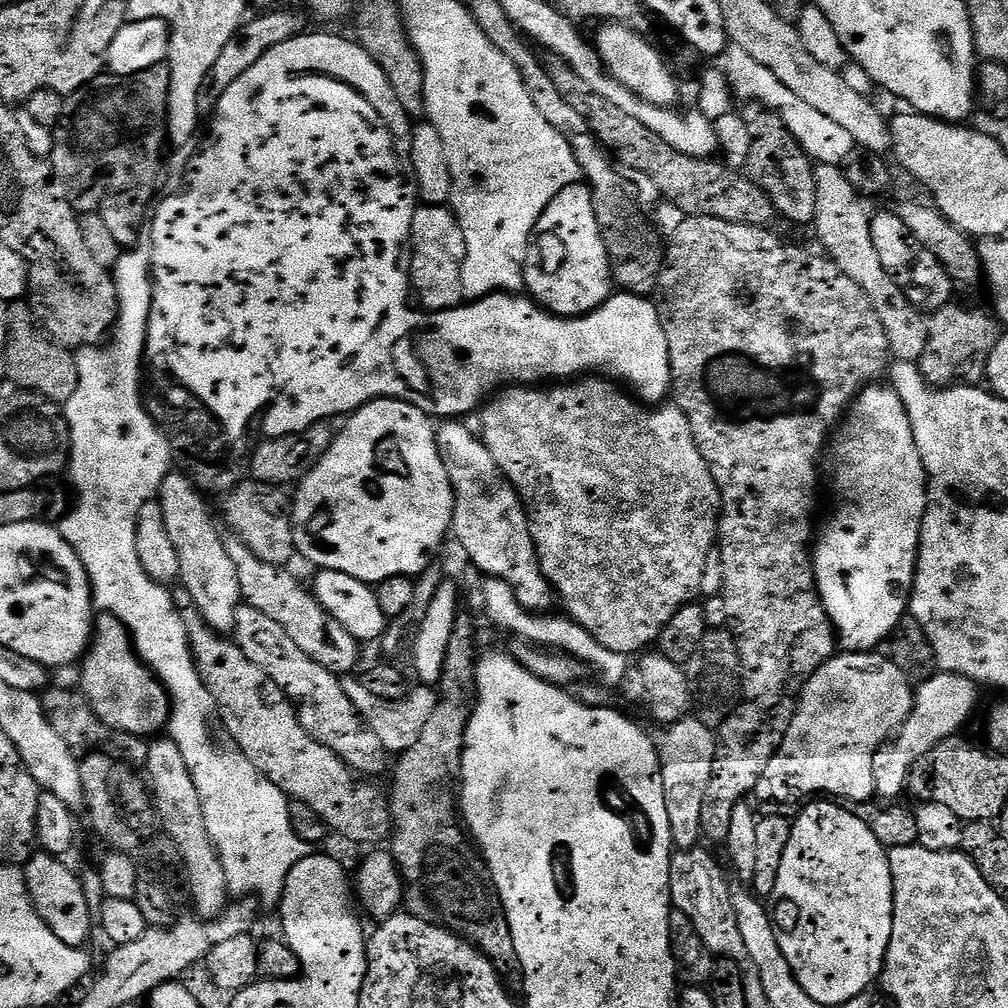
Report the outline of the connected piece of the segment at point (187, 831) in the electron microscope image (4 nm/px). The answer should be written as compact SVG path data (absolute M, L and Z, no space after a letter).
M156 738L149 744L152 745L148 748L148 757L144 764L148 767L146 780L150 785L155 815L159 823L161 820L168 827L165 828L167 835L176 841L181 850L181 857L184 859L182 872L184 876L188 875L188 888L192 891L193 902L196 903L195 915L200 918L215 917L229 899L229 886L222 870L222 862L216 857L216 847L206 830L198 792L194 790L190 770L186 770L186 758L182 758L178 746L171 738Z

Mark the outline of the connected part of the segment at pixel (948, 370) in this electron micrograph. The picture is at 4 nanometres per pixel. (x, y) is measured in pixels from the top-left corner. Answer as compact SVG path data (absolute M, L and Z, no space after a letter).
M949 302L927 317L928 337L926 350L920 355L918 367L925 384L947 388L957 382L968 382L971 376L978 377L985 367L988 355L1002 335L1002 328L991 315L963 308L957 302Z

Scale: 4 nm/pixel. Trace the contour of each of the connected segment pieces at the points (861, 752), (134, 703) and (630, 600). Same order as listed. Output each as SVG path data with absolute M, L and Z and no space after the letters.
M845 651L820 664L812 675L803 681L792 721L780 748L770 758L769 765L756 784L755 795L760 795L764 800L776 800L783 792L801 792L802 795L808 796L804 798L821 796L839 798L841 801L853 800L857 806L869 803L876 796L874 758L900 731L911 713L914 699L913 685L904 672L898 670L898 666L887 655L876 655L875 651Z
M113 616L100 619L95 621L94 635L79 665L79 691L88 698L96 696L95 714L113 733L125 732L128 736L147 738L163 733L170 719L168 693L136 655L124 623Z
M576 378L571 382L556 382L551 386L508 386L503 390L505 392L497 391L479 409L478 435L492 456L493 464L499 468L501 477L511 485L527 511L532 541L536 547L536 560L540 563L542 574L552 585L559 603L560 600L564 603L564 608L568 611L565 612L567 619L578 627L585 628L598 643L606 646L606 650L625 654L643 653L648 643L658 640L660 632L672 616L695 597L692 595L700 588L708 555L711 552L713 555L718 540L718 521L722 515L720 488L710 474L708 461L705 460L700 445L692 436L688 415L679 406L645 406L607 378Z

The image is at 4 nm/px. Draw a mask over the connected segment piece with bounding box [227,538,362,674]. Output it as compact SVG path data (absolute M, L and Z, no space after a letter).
M229 539L227 545L230 562L234 562L234 570L238 570L238 586L243 603L247 607L262 610L262 614L266 614L266 618L270 618L270 622L278 622L278 626L282 626L282 630L286 632L290 642L294 642L294 646L298 646L298 650L302 650L302 654L306 654L314 662L318 662L318 666L337 674L352 674L357 671L356 663L360 660L361 641L353 637L346 626L325 611L307 587L306 589L300 588L299 582L283 567L259 560L241 540Z

